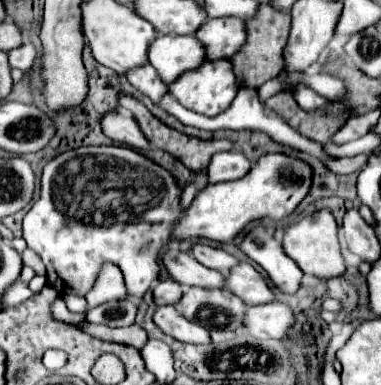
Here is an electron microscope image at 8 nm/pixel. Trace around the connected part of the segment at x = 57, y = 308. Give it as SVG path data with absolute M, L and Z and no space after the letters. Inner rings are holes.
M59 296L52 305L52 313L54 317L60 321L78 324L85 321L87 310L83 313L73 313L68 310L62 297Z

